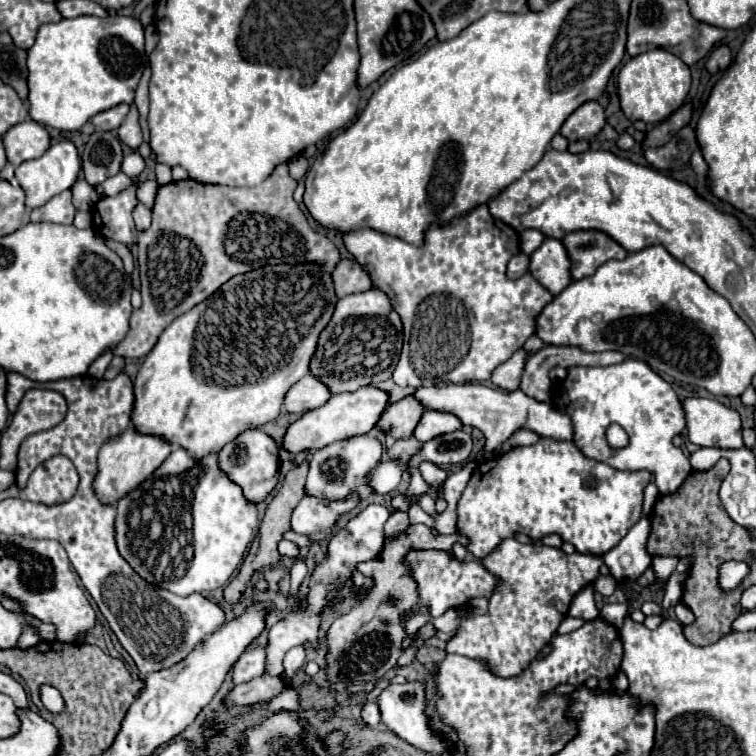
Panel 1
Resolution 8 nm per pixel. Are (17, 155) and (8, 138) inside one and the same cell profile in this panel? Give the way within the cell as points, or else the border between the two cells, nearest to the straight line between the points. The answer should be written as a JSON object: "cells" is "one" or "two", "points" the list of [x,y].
{"cells":"one","points":[[12,148]]}

